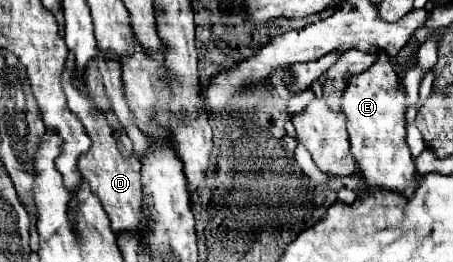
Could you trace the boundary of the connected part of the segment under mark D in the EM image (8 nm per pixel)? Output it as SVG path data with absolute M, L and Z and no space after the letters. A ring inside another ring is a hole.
M65 71L65 77L63 77L63 89L65 89L65 95L67 95L67 103L69 103L69 109L79 117L79 121L85 125L85 131L87 135L91 137L93 141L93 147L89 153L81 155L81 159L77 161L77 169L81 173L81 179L85 183L89 183L91 191L101 199L103 203L103 209L105 213L109 215L109 221L111 221L111 229L115 235L121 235L121 233L135 233L139 231L143 225L145 225L145 217L143 217L143 191L141 191L141 161L131 153L127 159L123 159L119 147L117 147L117 141L113 137L113 131L115 129L121 129L115 113L111 113L111 109L101 109L97 107L95 103L89 103L89 99L85 99L85 95L77 95L77 91L73 91L73 83L71 83L71 75L73 71ZM89 107L97 107L97 115L89 115Z

